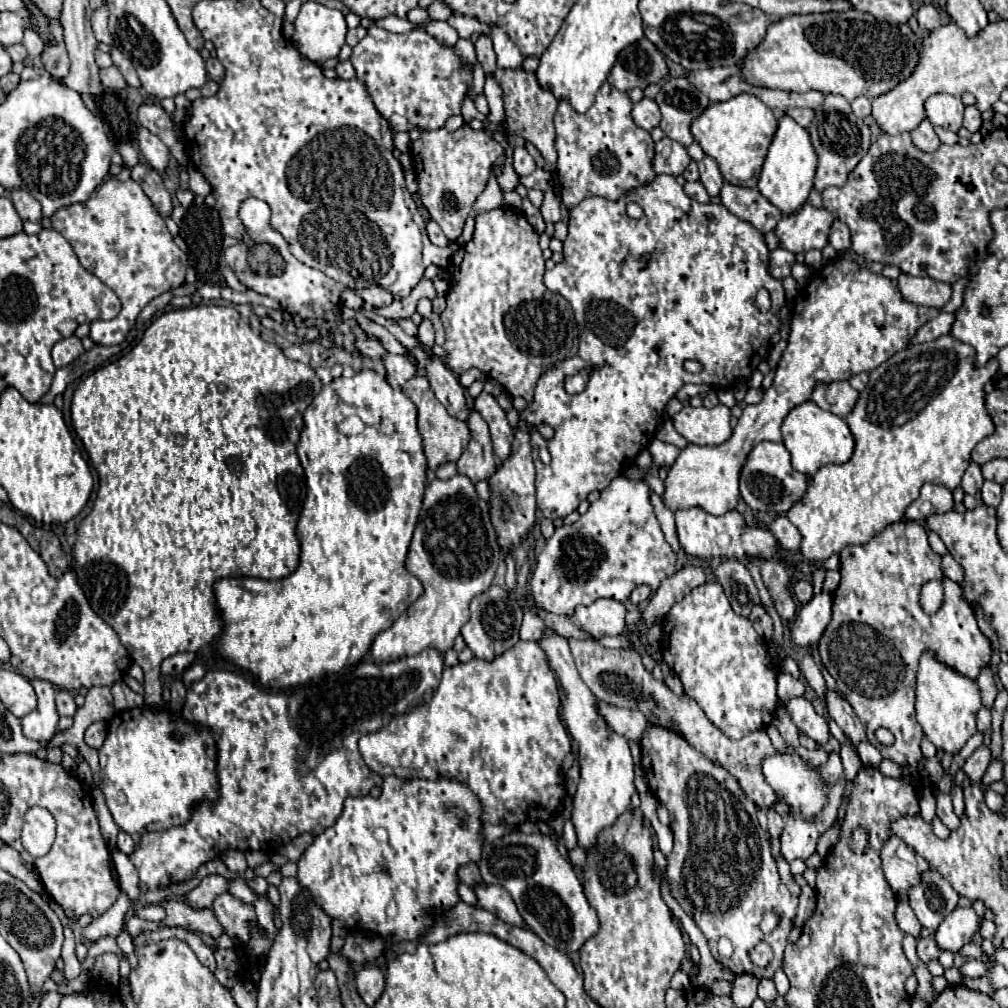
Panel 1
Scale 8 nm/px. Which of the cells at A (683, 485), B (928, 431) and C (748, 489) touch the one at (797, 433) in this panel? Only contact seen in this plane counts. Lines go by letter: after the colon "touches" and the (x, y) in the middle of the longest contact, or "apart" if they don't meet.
A: touches (787, 414)
B: touches (851, 455)
C: touches (790, 461)

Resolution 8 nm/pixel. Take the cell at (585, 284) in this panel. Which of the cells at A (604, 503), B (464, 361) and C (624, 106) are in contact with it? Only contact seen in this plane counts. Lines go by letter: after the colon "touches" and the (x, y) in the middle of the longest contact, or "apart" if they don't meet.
A: touches (611, 480)
B: touches (568, 303)
C: touches (616, 198)

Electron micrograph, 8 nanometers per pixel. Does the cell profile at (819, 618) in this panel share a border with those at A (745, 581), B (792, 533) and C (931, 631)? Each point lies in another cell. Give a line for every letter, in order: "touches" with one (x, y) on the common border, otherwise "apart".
A: apart
B: apart
C: touches (829, 621)

